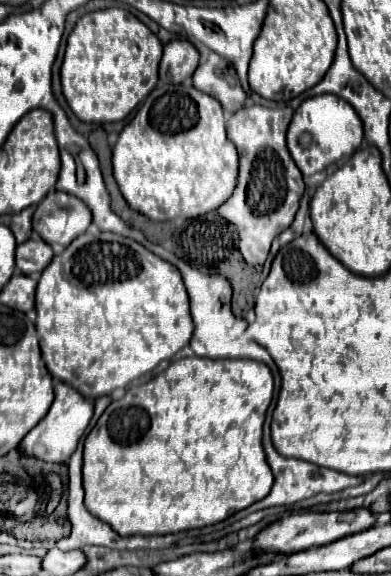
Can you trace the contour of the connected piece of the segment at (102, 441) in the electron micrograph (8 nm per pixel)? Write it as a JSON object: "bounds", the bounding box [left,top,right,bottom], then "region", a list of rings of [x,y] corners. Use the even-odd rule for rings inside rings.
{"bounds":[83,357,273,535],"region":[[[185,357],[173,361],[163,373],[147,383],[129,389],[121,399],[111,401],[109,407],[99,417],[97,425],[85,437],[83,447],[83,487],[85,487],[85,507],[91,515],[109,523],[119,535],[167,535],[187,529],[197,529],[205,525],[219,523],[229,515],[249,507],[251,503],[267,497],[273,485],[273,473],[267,465],[261,447],[261,429],[265,421],[267,407],[273,399],[273,375],[265,363],[251,359],[209,359],[205,357]]]}

